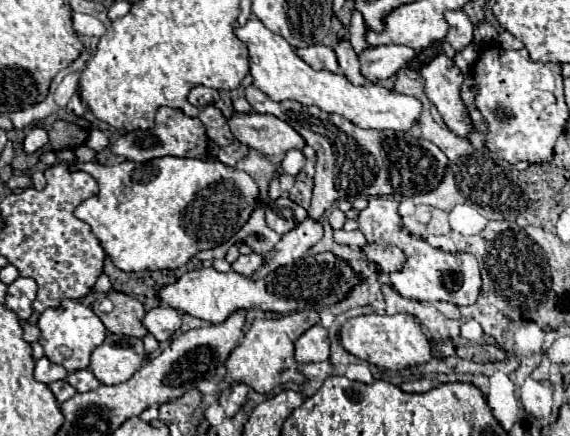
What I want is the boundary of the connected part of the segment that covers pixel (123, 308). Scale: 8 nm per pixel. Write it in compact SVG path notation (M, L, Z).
M111 290L107 294L107 298L115 304L113 312L105 314L105 312L99 312L97 310L97 302L93 304L97 316L101 318L101 322L105 324L105 328L113 334L125 334L125 336L135 336L135 338L143 338L147 334L145 326L141 324L143 316L145 316L145 308L143 304L133 298L133 296L127 296L123 292L115 292Z

